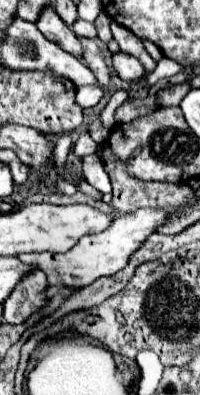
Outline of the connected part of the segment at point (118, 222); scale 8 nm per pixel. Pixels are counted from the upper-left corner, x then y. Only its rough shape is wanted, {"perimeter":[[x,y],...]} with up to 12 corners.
{"perimeter":[[137,209],[67,253],[21,253],[49,285],[115,275],[177,209]]}

